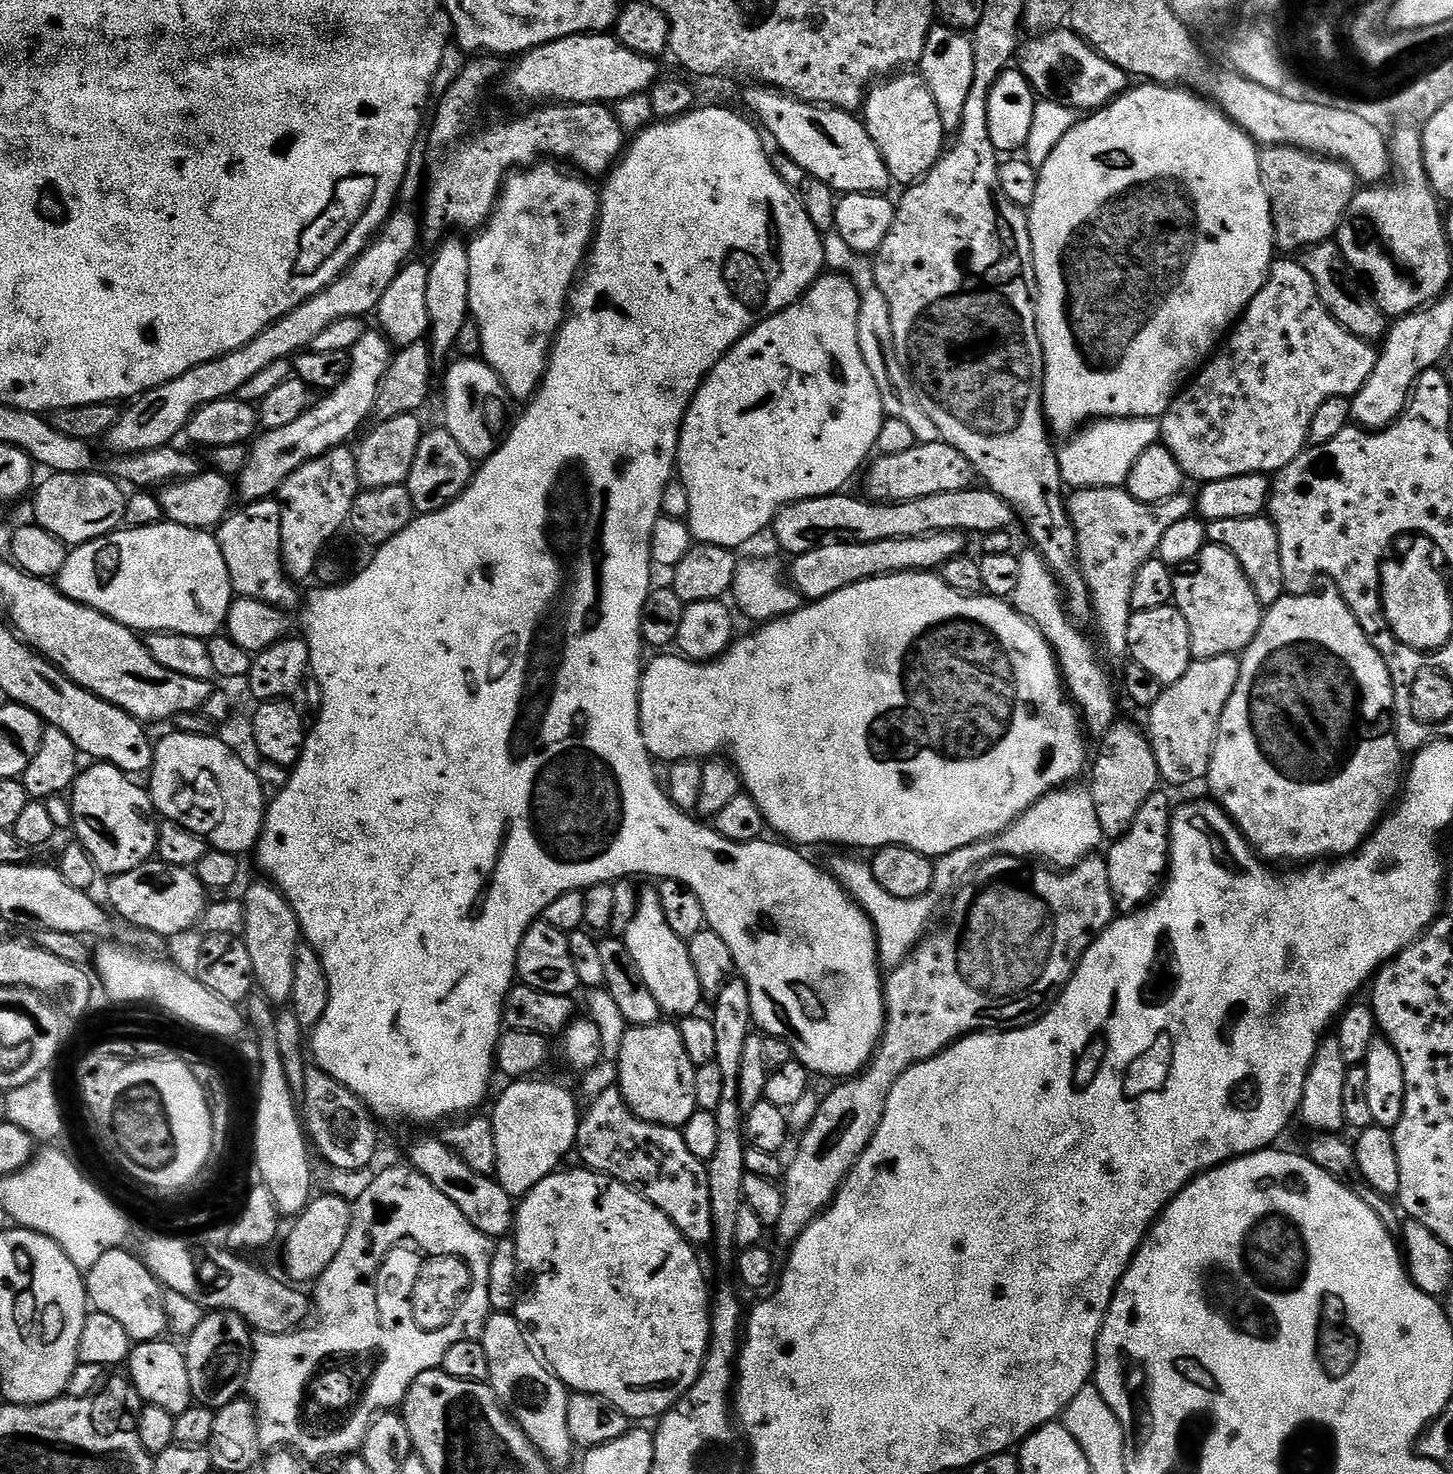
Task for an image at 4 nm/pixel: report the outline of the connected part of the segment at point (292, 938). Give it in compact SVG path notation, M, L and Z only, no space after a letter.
M271 882L252 884L242 895L246 926L243 941L250 950L250 962L254 962L255 987L264 992L273 1005L287 1005L294 990L294 962L296 951L302 943L300 923L290 906L290 902Z

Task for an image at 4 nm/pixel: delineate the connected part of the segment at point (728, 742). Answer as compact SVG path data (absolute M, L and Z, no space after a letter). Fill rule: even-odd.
M899 572L882 578L870 578L866 582L858 582L854 586L846 586L834 594L830 594L821 600L813 600L805 603L796 612L789 616L780 616L777 620L770 620L759 625L757 632L749 636L733 639L731 646L724 651L719 660L711 662L697 662L679 654L660 654L657 660L649 659L643 669L640 678L640 729L642 738L646 742L648 752L660 762L675 762L678 760L698 760L715 757L725 748L727 759L738 770L740 783L743 791L758 802L758 810L762 810L764 823L769 829L777 832L777 837L783 838L789 845L804 846L800 844L845 844L848 848L869 848L875 850L885 848L887 844L897 844L918 850L929 858L939 858L950 854L959 848L965 848L971 844L977 844L979 840L987 840L990 836L996 836L999 832L1005 832L1019 816L1034 802L1038 802L1048 792L1055 792L1057 788L1071 785L1080 775L1085 775L1090 764L1090 748L1084 741L1085 729L1082 727L1082 717L1071 699L1066 698L1064 681L1060 675L1060 666L1056 663L1056 654L1046 642L1046 638L1037 630L1022 613L1007 599L998 596L981 594L978 596L963 596L958 590L946 586L942 578L936 572Z

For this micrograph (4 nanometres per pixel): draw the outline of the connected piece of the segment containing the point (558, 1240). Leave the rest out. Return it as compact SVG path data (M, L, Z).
M583 1166L572 1168L569 1172L564 1171L557 1170L542 1178L542 1182L538 1182L538 1186L534 1186L527 1196L519 1201L516 1209L514 1239L520 1267L519 1275L532 1276L532 1281L517 1299L514 1315L528 1333L536 1355L552 1369L552 1373L564 1383L565 1388L573 1393L585 1392L602 1397L606 1402L618 1406L618 1410L622 1410L622 1414L626 1414L629 1421L655 1421L669 1412L688 1393L704 1365L704 1355L708 1352L708 1339L712 1333L710 1288L708 1292L708 1284L704 1281L704 1268L696 1257L697 1249L689 1244L687 1238L674 1226L674 1222L670 1222L670 1218L666 1218L666 1214L658 1210L658 1206L646 1202L646 1198L642 1198L622 1182L609 1176L601 1176L600 1173Z

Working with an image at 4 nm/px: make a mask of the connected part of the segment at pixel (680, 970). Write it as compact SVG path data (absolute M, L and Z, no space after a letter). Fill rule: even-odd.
M655 887L639 893L637 912L622 939L638 970L642 970L642 982L646 982L650 994L654 994L665 1017L683 1018L701 1011L700 1000L705 999L705 994L698 982L694 962L690 962L688 941L670 930L670 922L666 922L666 913L662 910L662 898Z

